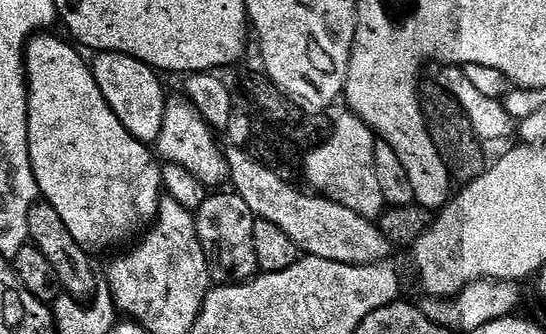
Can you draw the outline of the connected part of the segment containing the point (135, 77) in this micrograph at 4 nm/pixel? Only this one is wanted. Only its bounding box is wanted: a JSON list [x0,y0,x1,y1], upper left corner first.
[91,51,166,145]

